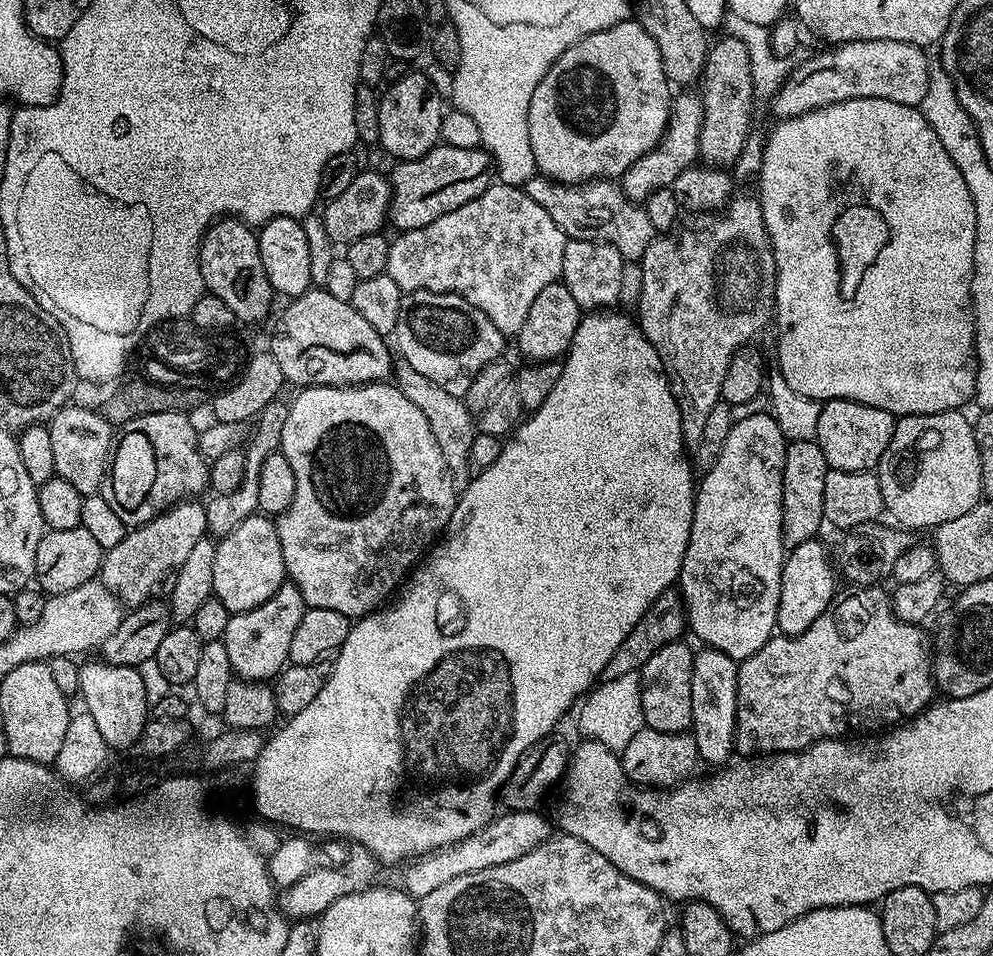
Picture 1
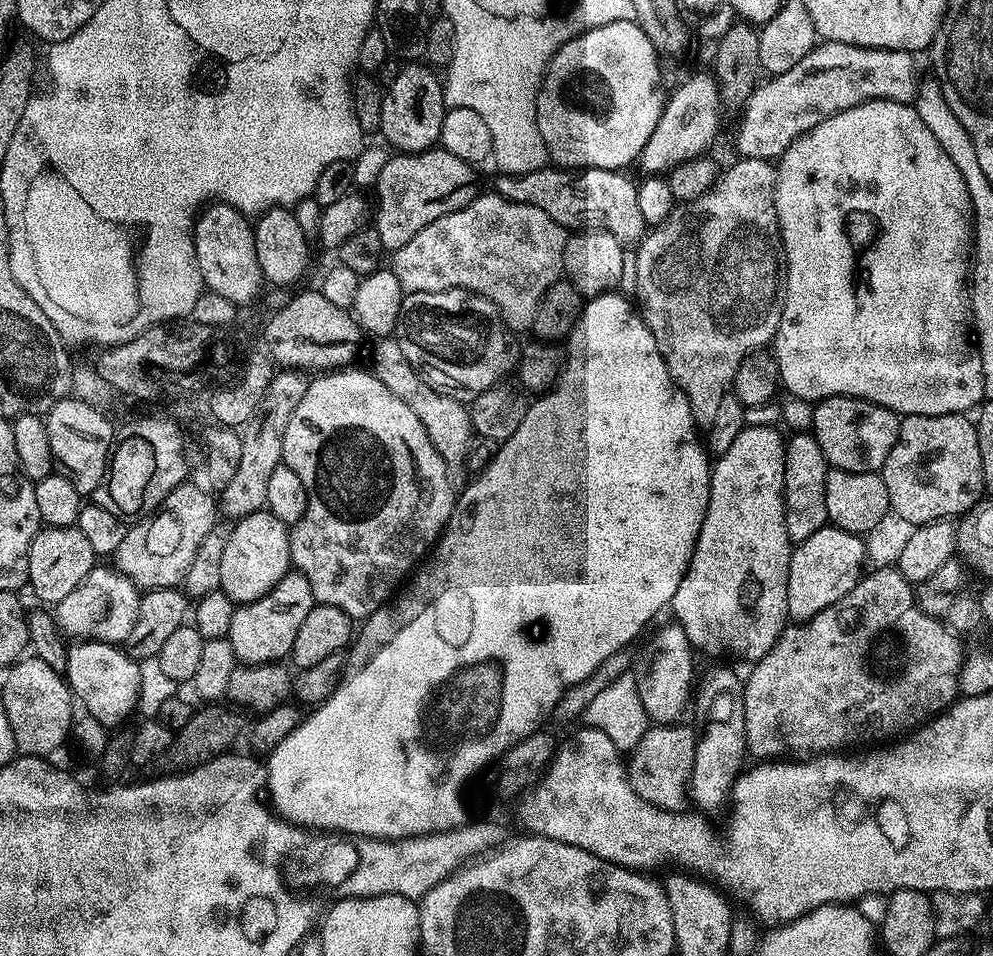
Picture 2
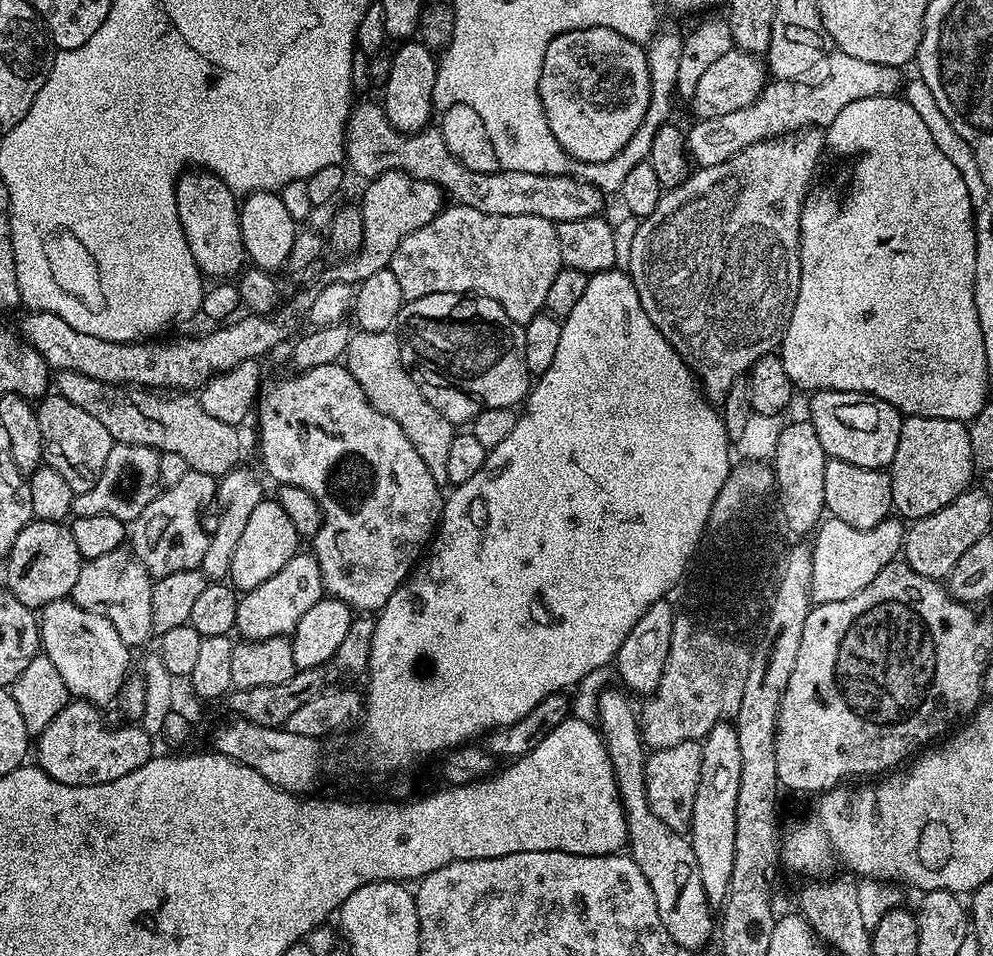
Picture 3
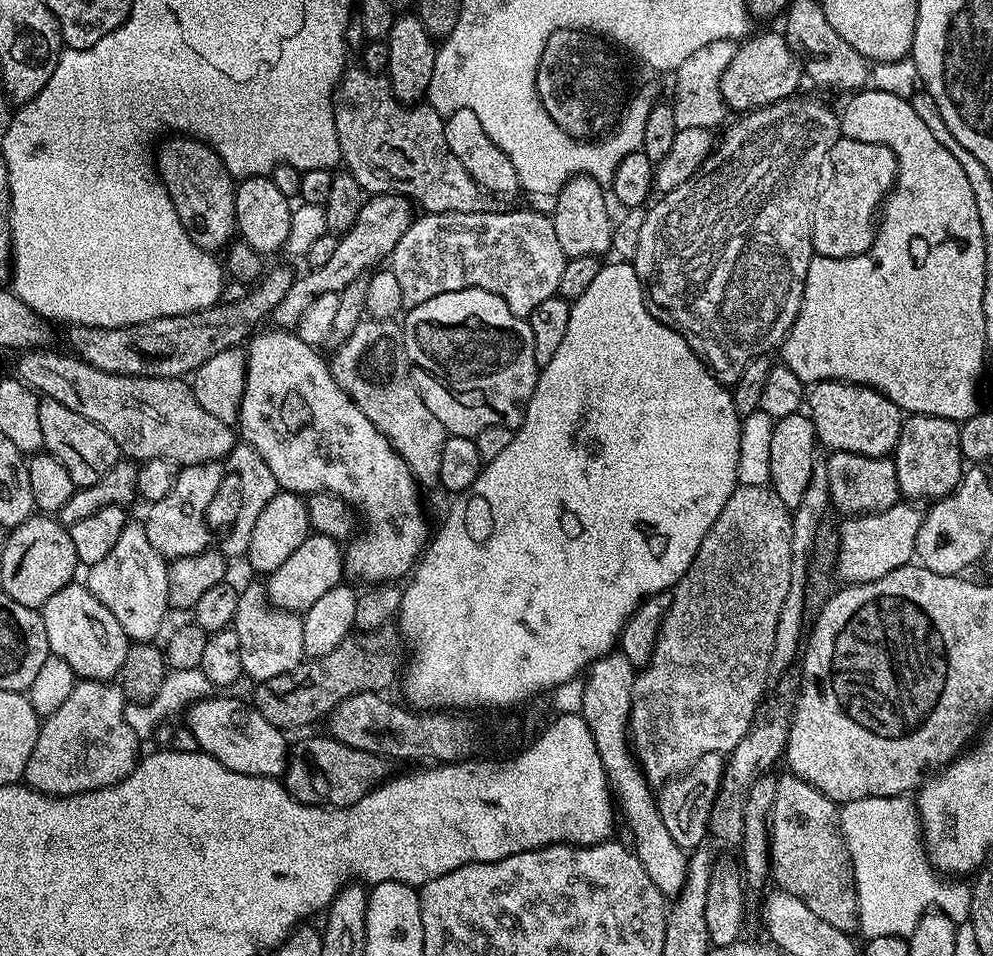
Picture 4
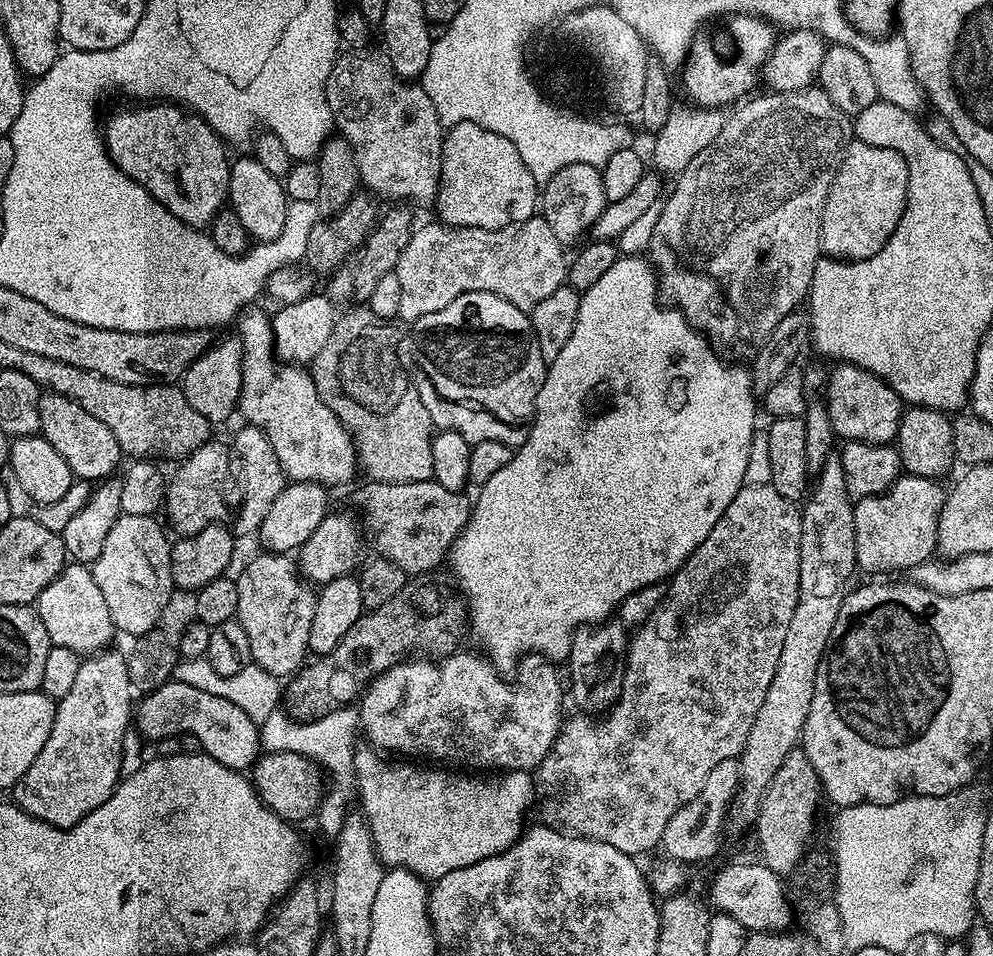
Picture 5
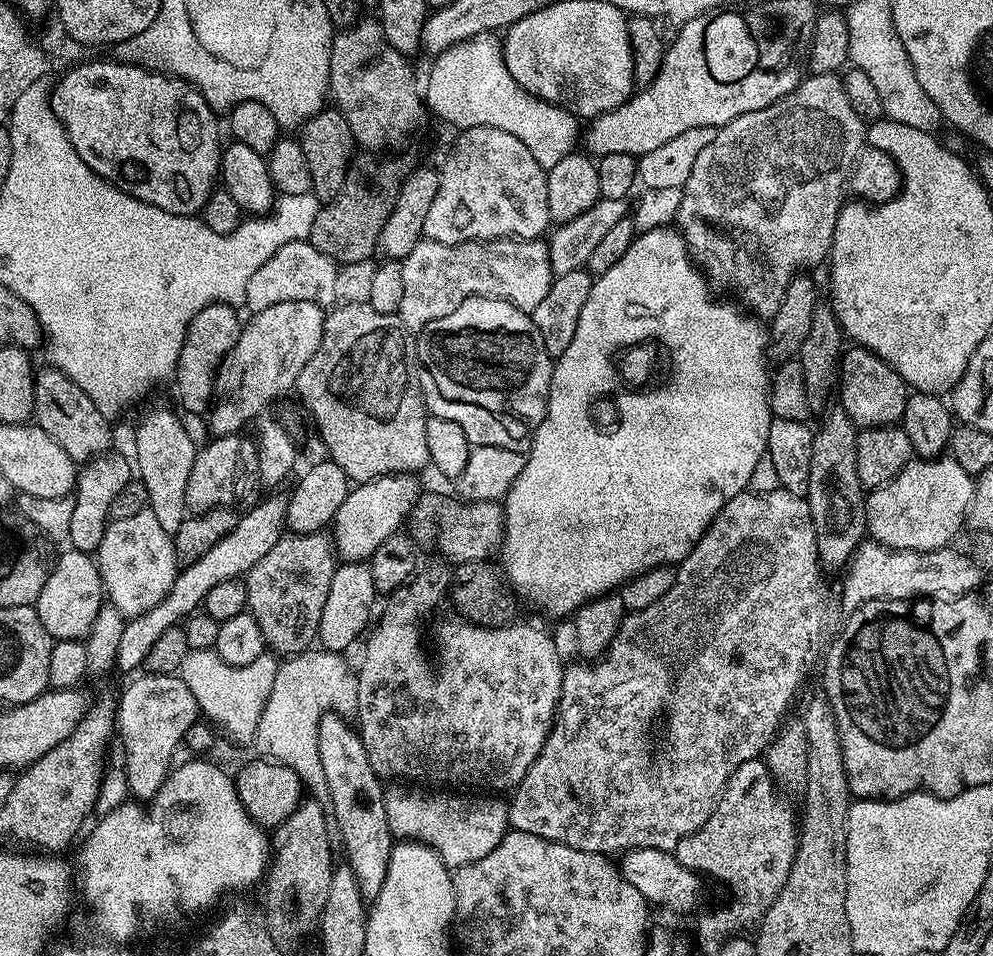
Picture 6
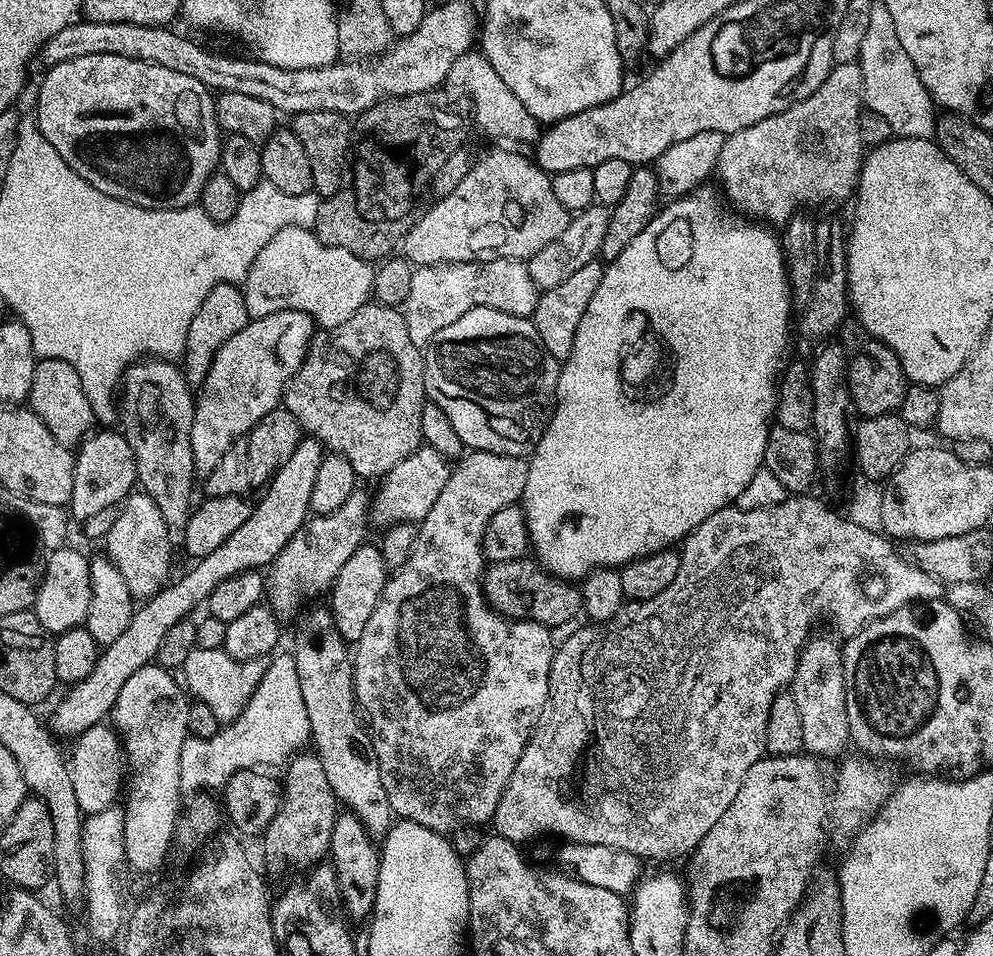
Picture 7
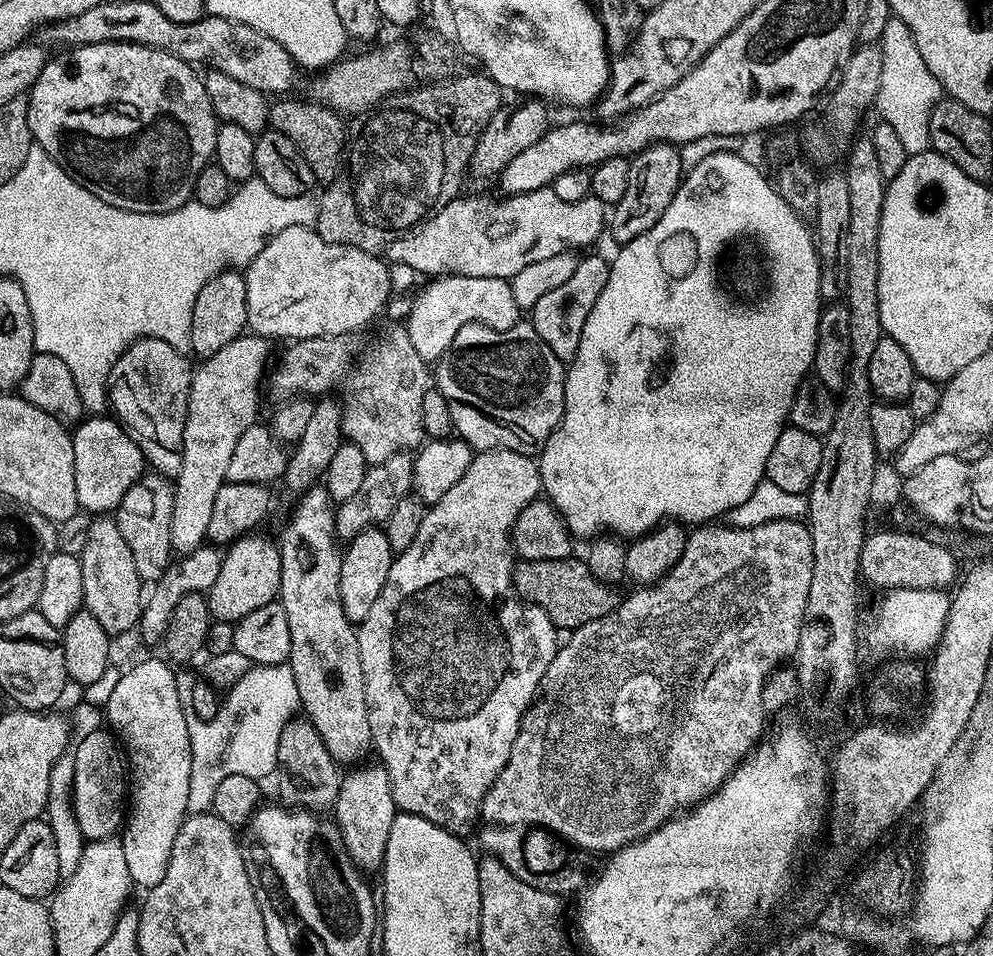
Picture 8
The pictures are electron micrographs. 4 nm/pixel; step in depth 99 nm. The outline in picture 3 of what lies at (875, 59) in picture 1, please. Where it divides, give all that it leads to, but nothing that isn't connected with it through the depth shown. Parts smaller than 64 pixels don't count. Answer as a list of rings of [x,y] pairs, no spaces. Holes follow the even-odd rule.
[[[832,50],[825,55],[823,63],[811,66],[810,70],[803,71],[800,77],[793,80],[773,79],[764,85],[761,94],[752,104],[744,106],[740,110],[734,110],[730,114],[722,114],[721,117],[697,119],[693,128],[686,132],[686,147],[690,153],[693,165],[709,168],[718,166],[718,162],[726,162],[734,154],[746,150],[746,146],[754,146],[759,140],[773,140],[776,136],[785,136],[788,132],[801,132],[804,128],[827,129],[838,113],[850,102],[858,102],[862,98],[874,98],[875,96],[895,96],[901,91],[901,69],[894,66],[882,66],[878,62],[865,62],[863,58],[850,58],[850,54],[839,50]]]

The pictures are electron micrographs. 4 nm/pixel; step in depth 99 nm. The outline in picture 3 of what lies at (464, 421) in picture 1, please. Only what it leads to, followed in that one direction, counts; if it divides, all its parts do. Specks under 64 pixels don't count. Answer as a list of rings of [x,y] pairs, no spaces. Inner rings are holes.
[[[392,330],[353,331],[346,353],[346,367],[348,373],[358,382],[358,386],[362,386],[369,402],[382,414],[394,418],[398,426],[402,426],[406,438],[414,442],[414,450],[422,454],[422,462],[426,462],[426,468],[430,470],[430,474],[434,474],[434,482],[441,486],[447,485],[446,458],[450,455],[454,425],[428,401],[422,390],[418,390],[414,378],[410,378],[402,362],[399,335]]]

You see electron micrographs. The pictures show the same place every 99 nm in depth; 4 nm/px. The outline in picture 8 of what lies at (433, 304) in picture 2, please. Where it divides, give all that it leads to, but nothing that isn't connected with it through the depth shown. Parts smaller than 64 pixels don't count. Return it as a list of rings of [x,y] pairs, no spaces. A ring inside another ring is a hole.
[[[521,322],[510,330],[499,332],[484,324],[467,324],[454,338],[452,347],[435,361],[434,388],[441,392],[450,406],[450,414],[459,439],[467,441],[476,450],[505,448],[535,457],[564,418],[565,361],[559,360],[538,338],[531,323]]]

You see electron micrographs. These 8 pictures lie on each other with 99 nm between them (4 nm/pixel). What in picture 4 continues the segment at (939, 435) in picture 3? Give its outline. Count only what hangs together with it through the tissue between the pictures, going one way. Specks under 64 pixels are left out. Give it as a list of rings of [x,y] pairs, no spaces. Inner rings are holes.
[[[909,415],[905,419],[894,453],[901,497],[912,502],[935,502],[960,485],[966,461],[960,449],[960,424],[937,416]]]

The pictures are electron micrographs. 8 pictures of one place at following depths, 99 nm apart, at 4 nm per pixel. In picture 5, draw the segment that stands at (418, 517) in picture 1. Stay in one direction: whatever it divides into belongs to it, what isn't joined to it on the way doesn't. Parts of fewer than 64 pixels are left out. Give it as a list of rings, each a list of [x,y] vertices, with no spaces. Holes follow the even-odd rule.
[[[266,314],[264,317],[246,317],[240,324],[238,335],[244,355],[239,415],[244,415],[243,419],[247,423],[253,424],[255,428],[262,430],[262,434],[266,434],[266,438],[270,438],[274,454],[278,454],[278,462],[282,462],[282,470],[289,481],[309,480],[325,486],[346,483],[355,472],[358,472],[356,445],[352,442],[352,433],[345,428],[344,423],[334,414],[334,410],[330,410],[330,406],[326,406],[326,402],[318,394],[311,371],[307,367],[284,362],[279,365],[281,368],[276,380],[252,380],[252,376],[272,376],[276,372],[278,357],[272,342],[272,316]]]

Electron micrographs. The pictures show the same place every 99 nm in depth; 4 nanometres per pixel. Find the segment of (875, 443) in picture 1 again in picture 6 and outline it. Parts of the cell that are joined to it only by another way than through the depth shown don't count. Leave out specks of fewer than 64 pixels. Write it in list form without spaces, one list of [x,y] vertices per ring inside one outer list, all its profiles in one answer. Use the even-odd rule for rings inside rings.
[[[852,346],[840,357],[838,404],[852,419],[857,429],[884,428],[903,421],[910,389],[904,379],[878,354]],[[850,349],[850,350],[849,350]],[[840,396],[840,400],[839,400]]]

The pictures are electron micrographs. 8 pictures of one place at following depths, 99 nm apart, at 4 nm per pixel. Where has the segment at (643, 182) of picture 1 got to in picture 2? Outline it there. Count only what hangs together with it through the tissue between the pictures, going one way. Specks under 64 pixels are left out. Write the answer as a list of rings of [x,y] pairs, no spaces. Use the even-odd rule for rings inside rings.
[[[700,72],[682,81],[673,92],[671,89],[658,118],[658,126],[654,126],[654,134],[650,134],[650,142],[646,142],[642,150],[639,167],[644,167],[643,171],[648,174],[667,174],[674,166],[703,155],[718,132],[721,101],[721,87],[711,73]]]

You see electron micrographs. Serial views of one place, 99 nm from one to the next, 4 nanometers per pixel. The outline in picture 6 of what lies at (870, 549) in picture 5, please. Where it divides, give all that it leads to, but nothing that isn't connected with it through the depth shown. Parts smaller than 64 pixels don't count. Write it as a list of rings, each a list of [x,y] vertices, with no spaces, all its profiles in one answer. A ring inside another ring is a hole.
[[[950,458],[917,459],[907,464],[890,482],[867,493],[864,501],[864,526],[867,535],[877,544],[903,552],[936,552],[940,548],[949,547],[953,543],[951,540],[959,534],[960,527],[965,527],[975,489],[973,473],[962,470],[958,462]]]

